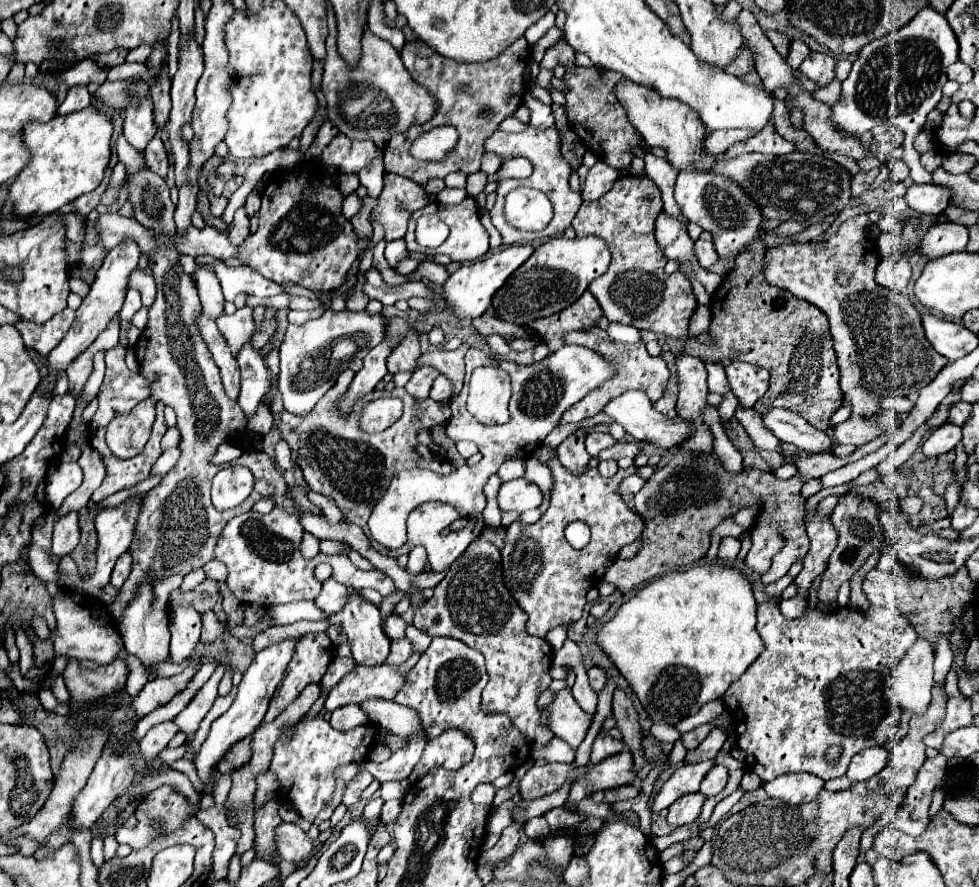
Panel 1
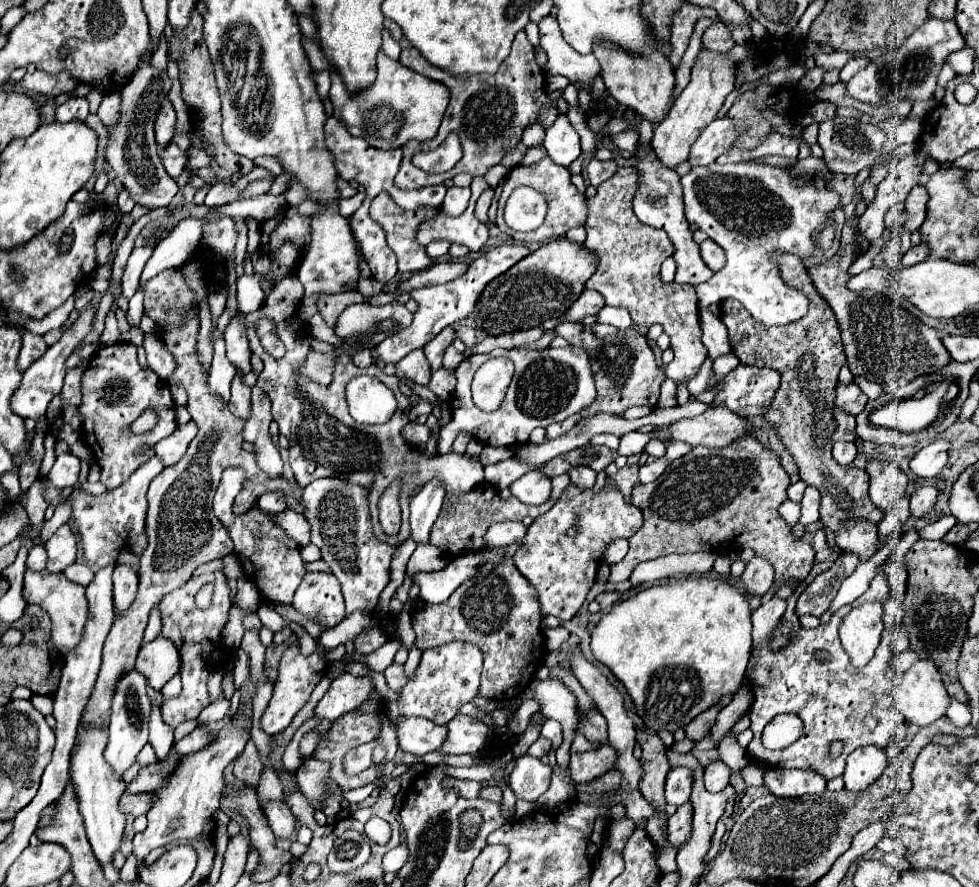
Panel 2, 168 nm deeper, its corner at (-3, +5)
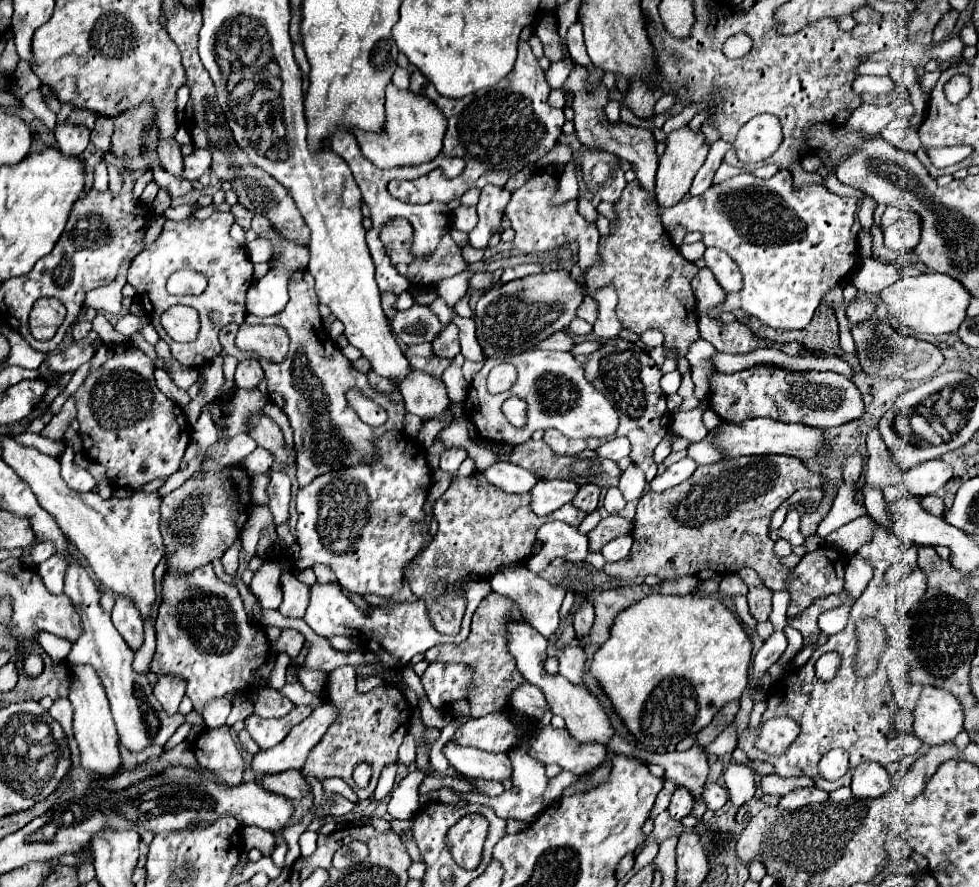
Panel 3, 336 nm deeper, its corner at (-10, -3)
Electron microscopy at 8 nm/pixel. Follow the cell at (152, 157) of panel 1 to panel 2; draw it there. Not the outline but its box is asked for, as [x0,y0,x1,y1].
[162,143,188,177]

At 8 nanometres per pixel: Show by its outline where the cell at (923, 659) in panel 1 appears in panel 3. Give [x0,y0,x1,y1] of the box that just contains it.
[915,689,963,745]

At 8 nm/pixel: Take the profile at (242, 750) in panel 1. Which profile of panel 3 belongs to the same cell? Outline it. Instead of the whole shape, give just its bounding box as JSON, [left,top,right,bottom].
[263,771,311,799]

